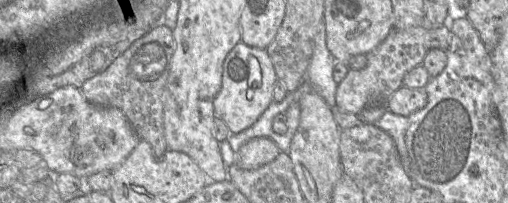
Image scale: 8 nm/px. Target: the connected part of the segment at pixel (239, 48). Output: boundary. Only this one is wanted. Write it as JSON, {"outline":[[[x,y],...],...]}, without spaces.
{"outline":[[[239,42],[224,60],[221,89],[213,101],[215,117],[221,118],[233,134],[248,129],[273,102],[277,81],[273,62],[266,49]]]}

